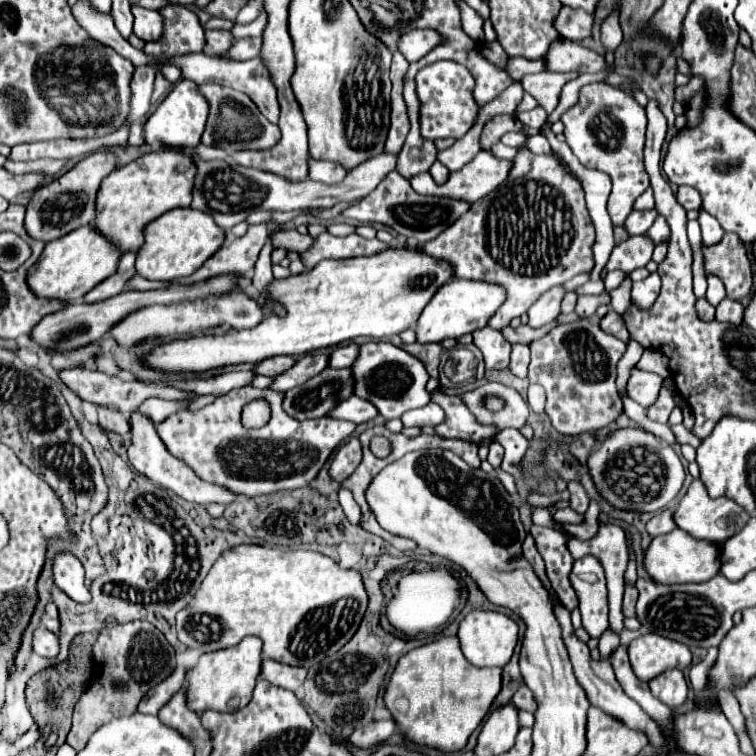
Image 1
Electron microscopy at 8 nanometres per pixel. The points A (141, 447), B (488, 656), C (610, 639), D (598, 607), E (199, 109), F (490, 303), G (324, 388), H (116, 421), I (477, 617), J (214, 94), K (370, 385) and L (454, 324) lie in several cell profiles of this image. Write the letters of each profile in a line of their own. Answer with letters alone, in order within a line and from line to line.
A
B I
C
D
E
F L
G
H
J
K

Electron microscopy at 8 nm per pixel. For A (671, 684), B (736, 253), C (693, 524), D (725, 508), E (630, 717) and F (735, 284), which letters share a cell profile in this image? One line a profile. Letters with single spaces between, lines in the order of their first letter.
A
B F
C D
E

